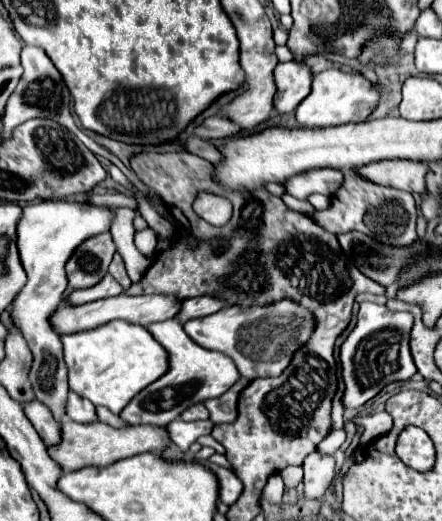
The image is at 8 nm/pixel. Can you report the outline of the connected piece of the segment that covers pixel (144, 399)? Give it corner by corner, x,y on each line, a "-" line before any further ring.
163,320
163,322
153,322
145,328
165,348
169,356
169,370
153,384
149,384
145,390
141,390
127,404
127,408
121,412
121,418
127,420
127,424
151,424
165,428
165,424
181,416
185,408
199,404
207,398
217,398
237,382
239,372
233,360
221,352
213,352
197,346
193,340
189,340
189,336
185,336
183,324
177,324
175,320

